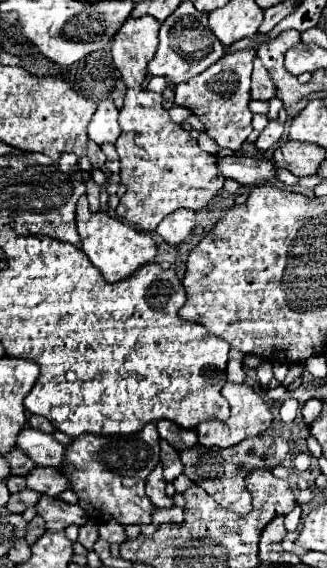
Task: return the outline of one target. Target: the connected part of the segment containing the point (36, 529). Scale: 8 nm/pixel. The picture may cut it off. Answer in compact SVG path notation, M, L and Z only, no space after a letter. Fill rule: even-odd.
M35 515L35 517L29 521L29 525L27 525L25 541L27 541L27 543L33 543L33 541L43 533L43 531L45 531L45 521L41 521L41 517Z

